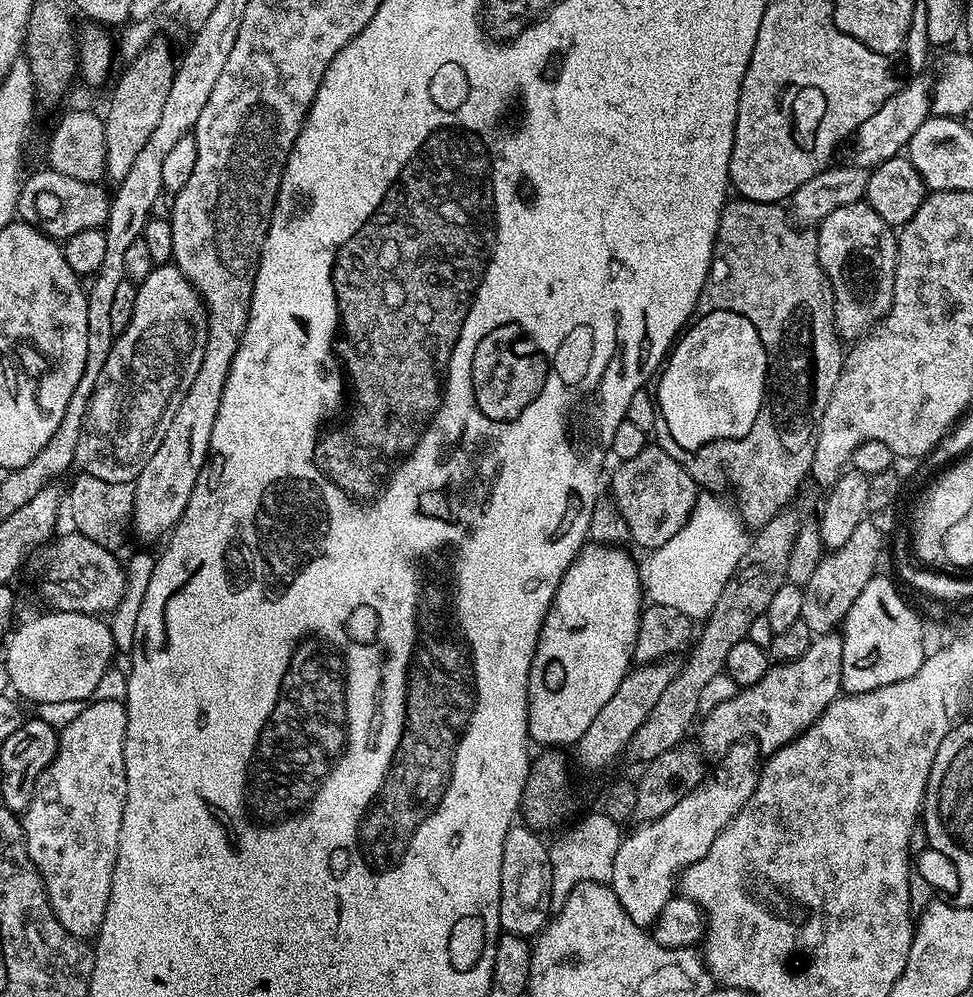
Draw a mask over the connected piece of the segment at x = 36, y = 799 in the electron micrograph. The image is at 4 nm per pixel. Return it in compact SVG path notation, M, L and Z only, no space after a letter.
M93 699L81 707L78 718L59 729L56 756L42 770L30 798L30 806L22 814L26 850L38 870L50 906L70 934L91 941L102 926L106 902L110 902L110 886L114 878L114 862L118 858L118 834L122 830L122 810L126 806L126 770L124 743L128 711L118 700Z

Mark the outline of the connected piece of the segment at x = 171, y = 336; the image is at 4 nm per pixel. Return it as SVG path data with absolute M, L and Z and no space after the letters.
M175 263L155 265L146 278L139 281L130 322L118 333L110 358L106 358L106 366L102 366L102 374L98 374L94 394L86 410L74 461L81 473L102 478L105 482L135 481L142 466L150 462L150 454L154 454L162 438L166 438L166 429L170 427L174 414L178 414L178 406L182 406L182 398L186 398L186 390L190 390L190 382L194 382L198 366L202 366L207 329L208 309L204 306L204 299Z

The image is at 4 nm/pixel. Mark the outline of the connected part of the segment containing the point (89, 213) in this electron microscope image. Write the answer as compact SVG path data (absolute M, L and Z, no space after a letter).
M49 168L34 173L21 183L17 215L55 240L65 240L83 229L103 227L108 220L111 195L101 183L65 176Z

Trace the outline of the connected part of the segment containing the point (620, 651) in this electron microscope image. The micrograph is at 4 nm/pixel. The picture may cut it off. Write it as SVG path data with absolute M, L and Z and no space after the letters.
M585 543L584 547L574 558L574 562L570 562L566 574L562 574L562 582L558 582L558 590L554 594L550 610L542 622L542 630L538 634L538 646L536 647L536 653L530 666L530 674L528 675L528 734L533 745L575 745L576 741L582 738L582 734L586 734L586 730L590 727L590 722L594 722L594 717L598 715L598 710L602 710L602 706L606 706L606 702L610 702L614 690L618 690L618 682L622 682L624 675L633 667L635 636L638 634L638 622L642 611L642 603L640 604L640 596L642 600L642 572L638 564L632 561L631 554L624 551L628 550L620 546Z

